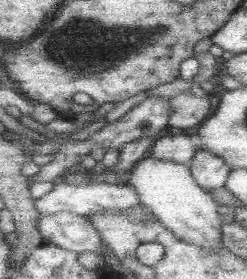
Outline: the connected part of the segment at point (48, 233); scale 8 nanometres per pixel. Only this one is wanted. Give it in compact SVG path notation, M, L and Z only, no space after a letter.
M66 211L49 215L38 213L37 229L46 243L78 254L97 252L104 259L103 241L87 217Z

